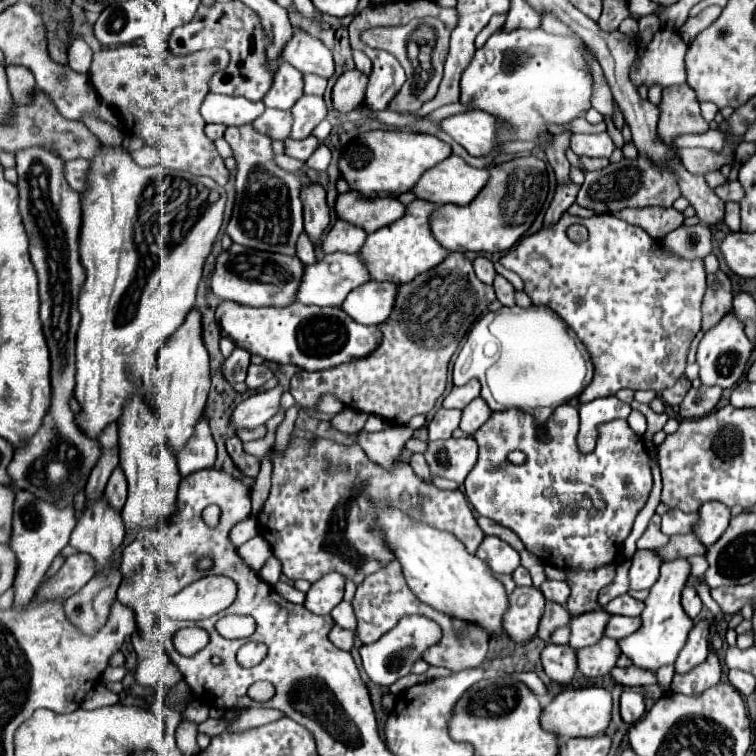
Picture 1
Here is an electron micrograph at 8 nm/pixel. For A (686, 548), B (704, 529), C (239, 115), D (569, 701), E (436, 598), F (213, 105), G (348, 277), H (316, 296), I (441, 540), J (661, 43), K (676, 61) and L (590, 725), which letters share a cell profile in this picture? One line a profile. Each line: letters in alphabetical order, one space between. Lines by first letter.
A
B
C F
D L
E I
G H
J K

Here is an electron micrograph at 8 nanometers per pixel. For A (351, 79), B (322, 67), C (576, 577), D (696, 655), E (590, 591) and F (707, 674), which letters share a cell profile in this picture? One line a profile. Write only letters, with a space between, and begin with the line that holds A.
A
B
C E
D
F

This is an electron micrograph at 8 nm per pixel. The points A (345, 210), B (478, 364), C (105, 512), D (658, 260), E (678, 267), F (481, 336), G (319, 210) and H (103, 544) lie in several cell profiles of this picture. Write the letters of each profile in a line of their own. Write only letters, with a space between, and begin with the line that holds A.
A
B F
C H
D E
G

